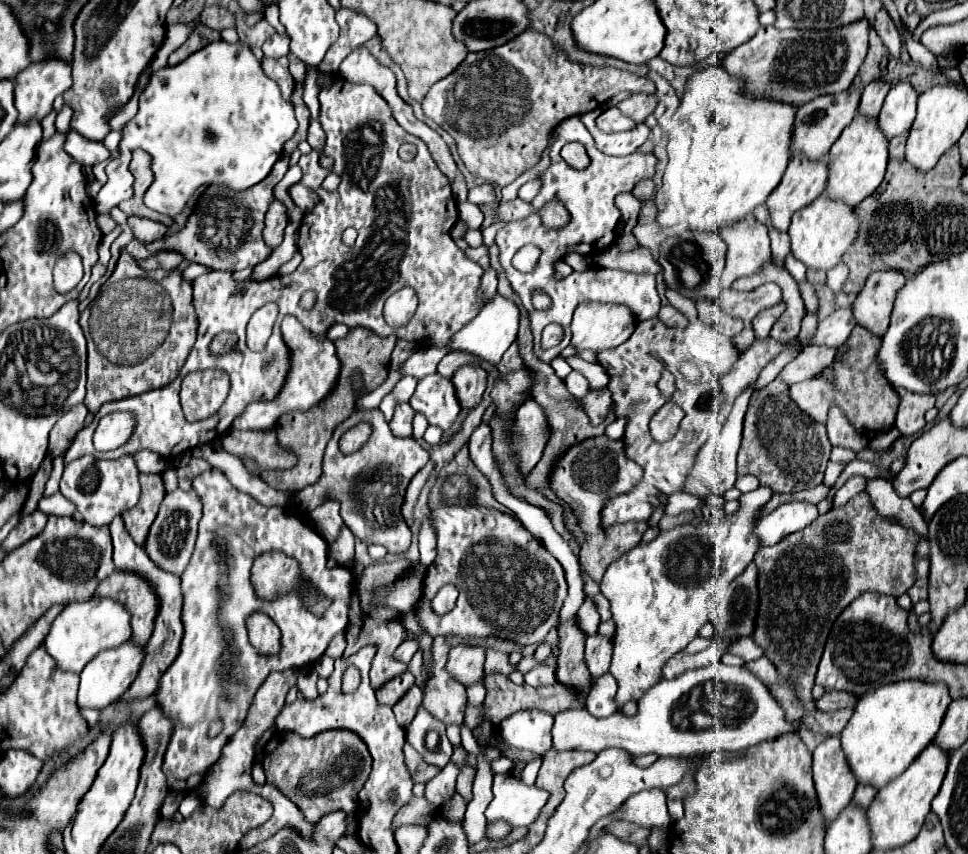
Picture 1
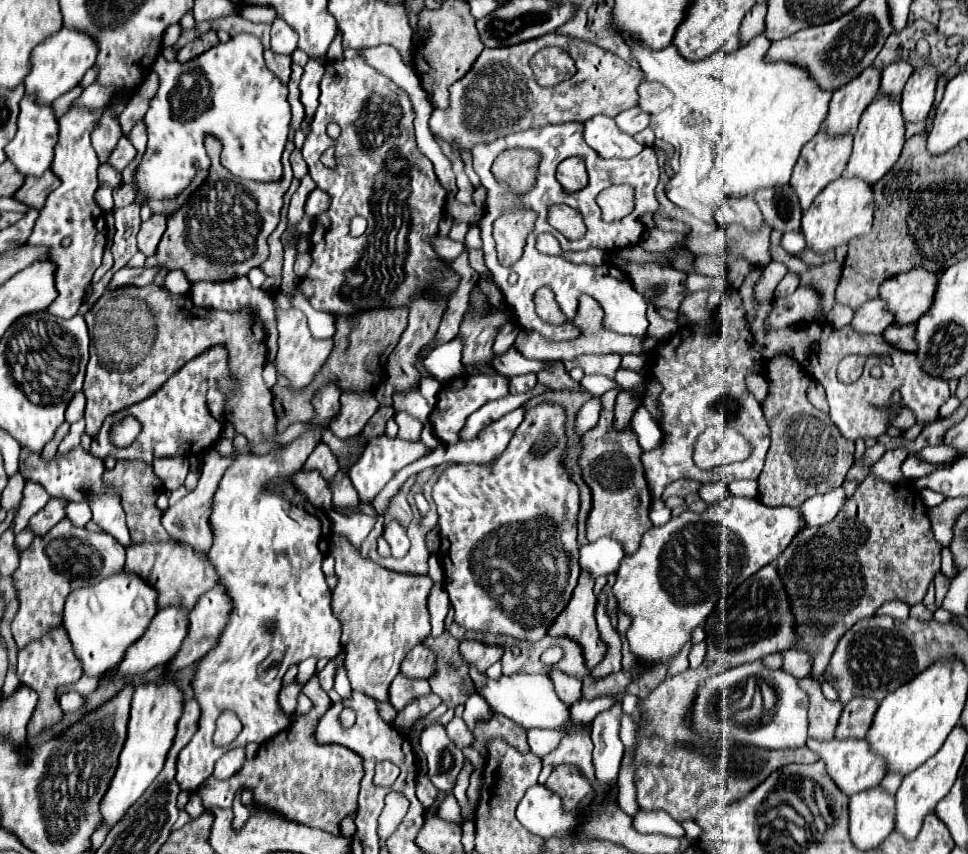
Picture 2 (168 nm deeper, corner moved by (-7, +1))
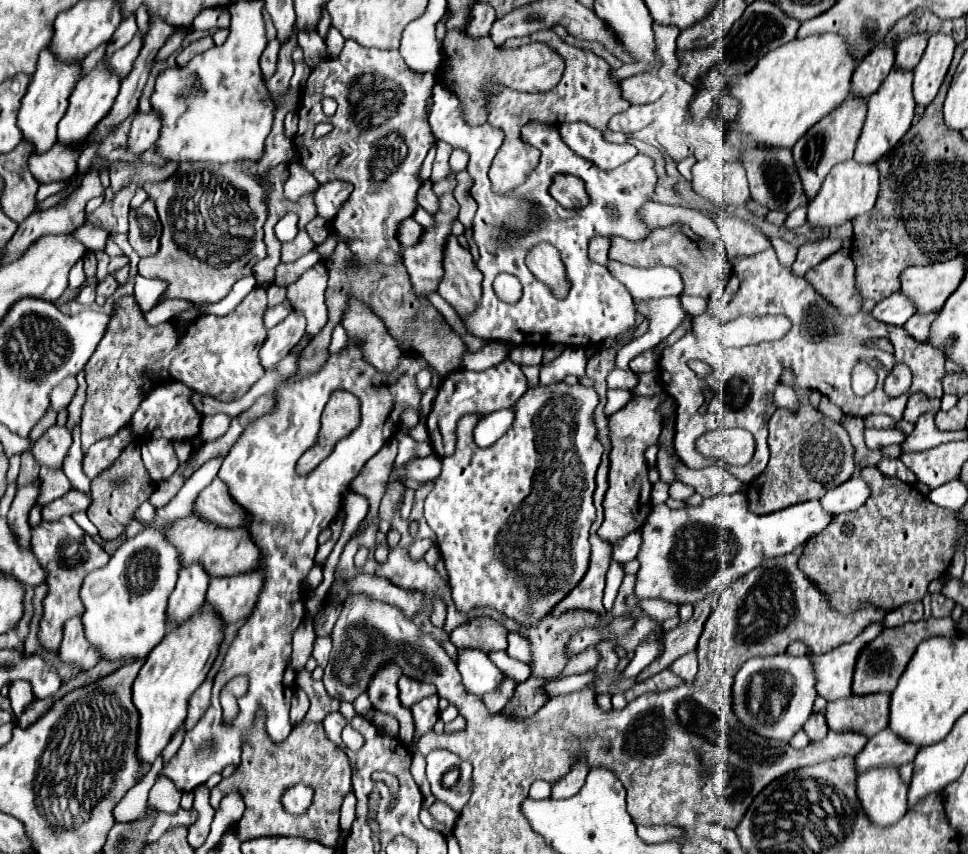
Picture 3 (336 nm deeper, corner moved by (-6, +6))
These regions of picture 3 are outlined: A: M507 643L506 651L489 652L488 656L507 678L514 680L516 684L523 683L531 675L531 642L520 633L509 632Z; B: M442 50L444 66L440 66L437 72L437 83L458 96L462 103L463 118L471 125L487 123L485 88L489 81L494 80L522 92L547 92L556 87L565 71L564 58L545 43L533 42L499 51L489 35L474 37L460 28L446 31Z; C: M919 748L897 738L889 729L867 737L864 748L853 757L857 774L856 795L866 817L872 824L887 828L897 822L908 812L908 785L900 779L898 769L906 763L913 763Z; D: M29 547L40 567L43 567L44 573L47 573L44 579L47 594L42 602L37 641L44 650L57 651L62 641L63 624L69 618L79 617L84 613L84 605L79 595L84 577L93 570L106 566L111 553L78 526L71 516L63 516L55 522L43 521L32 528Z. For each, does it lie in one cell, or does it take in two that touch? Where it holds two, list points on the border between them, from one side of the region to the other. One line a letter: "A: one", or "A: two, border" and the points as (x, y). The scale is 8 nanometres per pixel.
A: two, border (504, 651), (516, 658), (528, 664)
B: one
C: two, border (896, 769), (890, 766), (881, 766), (878, 768), (868, 768), (857, 775)
D: one

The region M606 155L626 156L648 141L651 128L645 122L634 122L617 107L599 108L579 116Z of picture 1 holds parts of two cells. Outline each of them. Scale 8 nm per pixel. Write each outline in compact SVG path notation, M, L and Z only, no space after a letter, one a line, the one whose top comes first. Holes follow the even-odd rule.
M617 107L602 108L595 121L598 130L604 133L624 132L634 128L637 124L631 118L624 116Z
M602 108L586 112L579 116L596 141L596 145L606 155L626 156L637 151L639 146L648 141L651 128L645 122L637 123L634 128L618 133L604 133L596 126L596 118L600 115Z

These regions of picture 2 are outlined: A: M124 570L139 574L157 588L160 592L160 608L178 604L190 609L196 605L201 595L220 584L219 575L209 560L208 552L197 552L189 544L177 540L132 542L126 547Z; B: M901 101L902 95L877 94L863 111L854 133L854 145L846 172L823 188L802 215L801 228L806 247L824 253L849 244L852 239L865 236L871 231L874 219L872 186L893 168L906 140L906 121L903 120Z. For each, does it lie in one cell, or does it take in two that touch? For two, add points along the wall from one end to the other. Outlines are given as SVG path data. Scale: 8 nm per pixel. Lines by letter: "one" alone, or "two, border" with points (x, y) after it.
A: one
B: two, border (845, 173), (847, 176), (863, 178), (871, 186)

